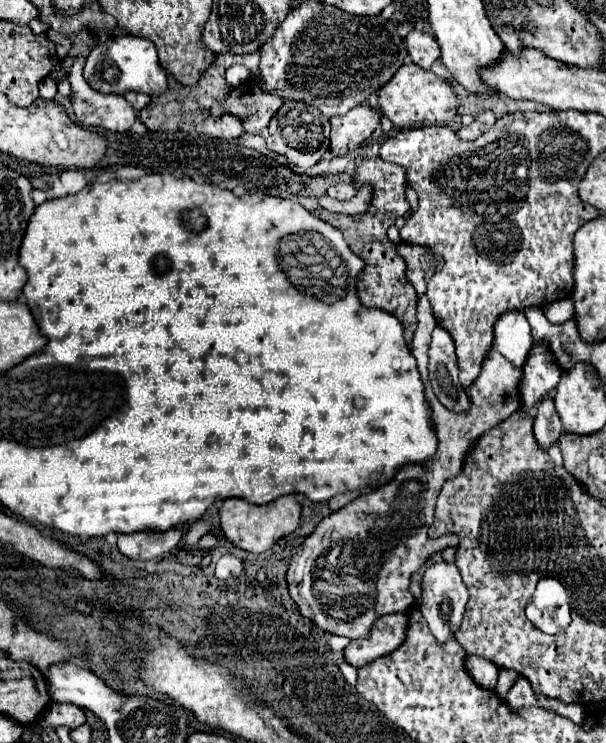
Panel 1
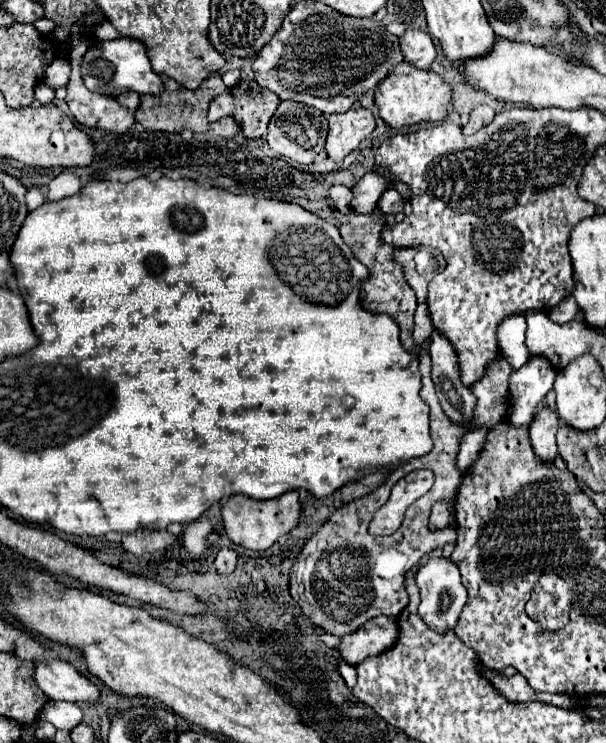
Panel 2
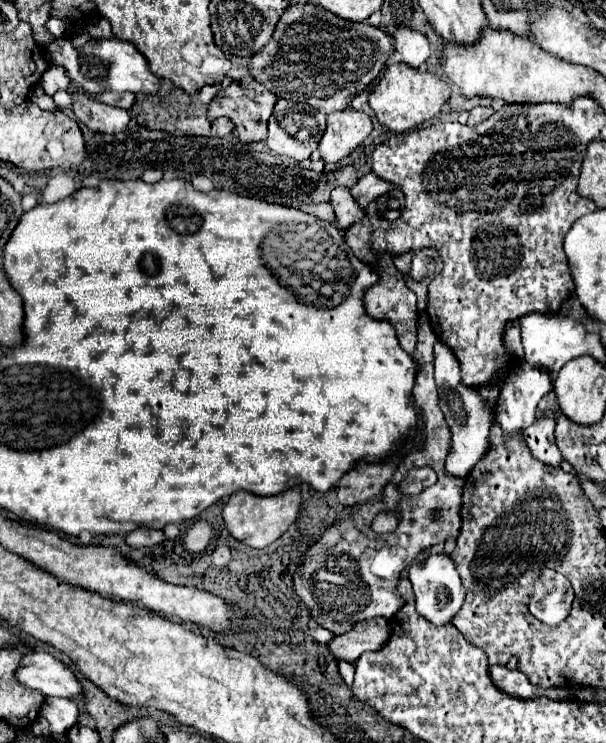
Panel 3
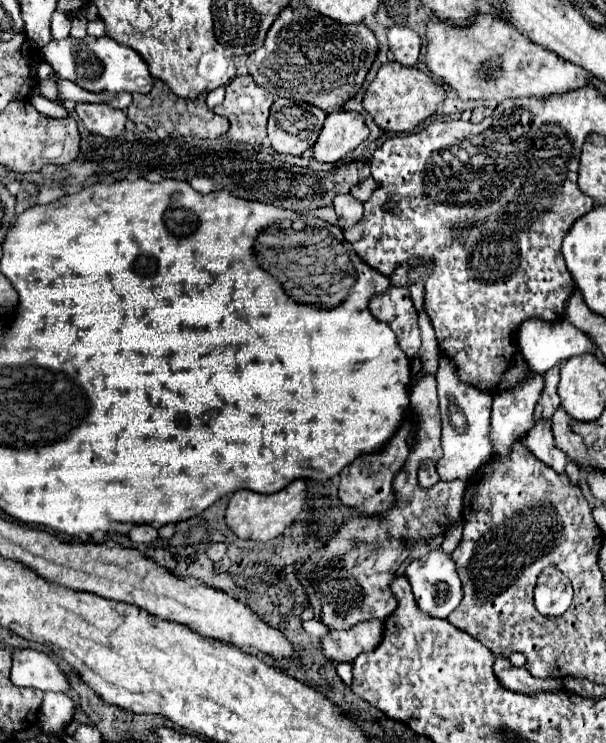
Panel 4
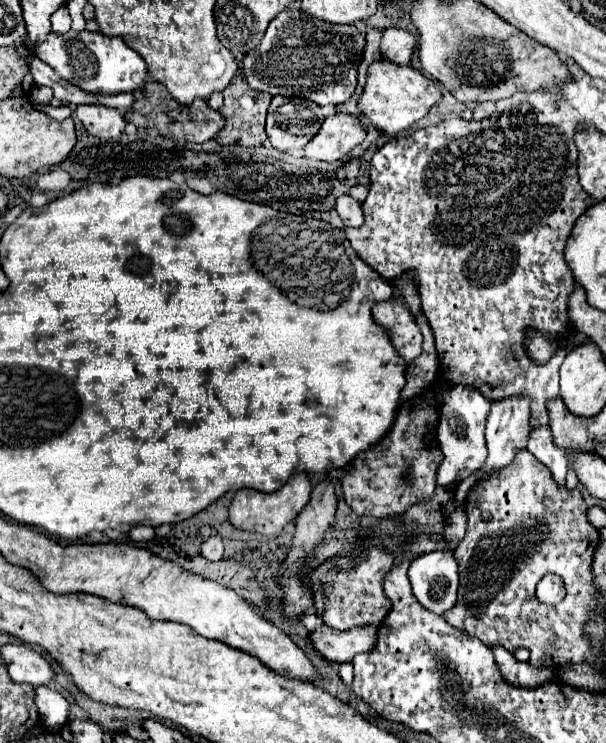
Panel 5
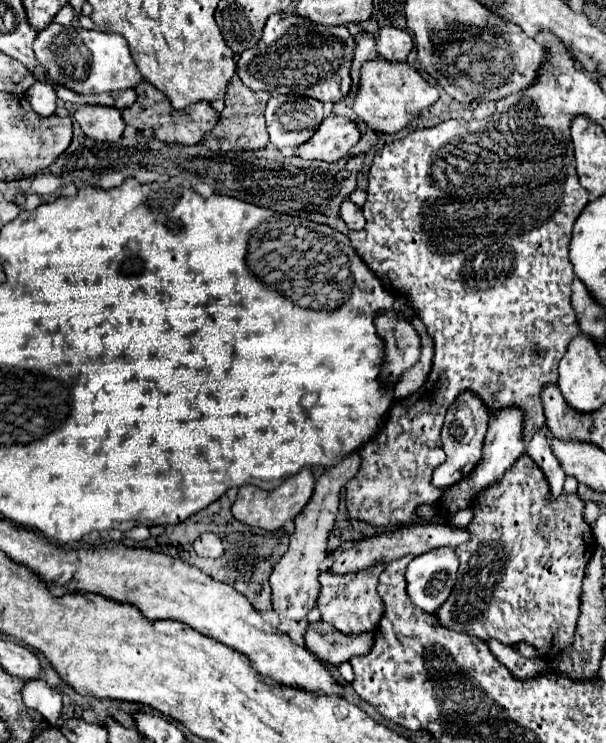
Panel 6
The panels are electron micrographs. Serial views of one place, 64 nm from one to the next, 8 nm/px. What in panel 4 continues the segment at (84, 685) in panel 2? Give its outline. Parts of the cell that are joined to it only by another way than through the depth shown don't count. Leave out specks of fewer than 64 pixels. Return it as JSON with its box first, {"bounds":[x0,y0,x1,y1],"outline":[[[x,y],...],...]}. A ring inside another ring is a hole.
{"bounds":[12,650,70,692],"outline":[[[16,650],[12,660],[12,682],[42,692],[68,692],[70,682],[58,664],[38,650]]]}

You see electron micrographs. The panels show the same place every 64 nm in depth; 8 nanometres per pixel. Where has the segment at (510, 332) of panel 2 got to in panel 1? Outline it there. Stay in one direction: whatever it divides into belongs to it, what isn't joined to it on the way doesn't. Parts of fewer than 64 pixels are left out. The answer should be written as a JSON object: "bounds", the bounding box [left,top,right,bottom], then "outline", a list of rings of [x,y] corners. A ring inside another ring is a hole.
{"bounds":[494,310,534,368],"outline":[[[510,310],[500,316],[494,324],[494,350],[500,352],[506,360],[516,364],[518,368],[524,366],[528,352],[534,340],[530,334],[530,324],[522,310]]]}

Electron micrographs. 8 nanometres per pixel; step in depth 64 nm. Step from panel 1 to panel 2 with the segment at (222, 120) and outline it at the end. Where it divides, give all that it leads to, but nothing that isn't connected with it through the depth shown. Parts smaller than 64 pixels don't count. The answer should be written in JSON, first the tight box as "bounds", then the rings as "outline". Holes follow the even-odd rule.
{"bounds":[136,72,240,136],"outline":[[[212,72],[196,90],[186,90],[186,88],[178,86],[174,80],[168,80],[164,96],[156,96],[156,98],[144,96],[142,106],[136,110],[136,122],[140,122],[142,126],[146,126],[150,130],[164,130],[164,132],[192,130],[192,132],[212,132],[218,136],[234,136],[240,130],[240,126],[236,124],[234,118],[222,118],[218,122],[208,122],[208,118],[206,118],[210,100],[214,100],[214,96],[224,90],[226,90],[226,86],[218,72]]]}

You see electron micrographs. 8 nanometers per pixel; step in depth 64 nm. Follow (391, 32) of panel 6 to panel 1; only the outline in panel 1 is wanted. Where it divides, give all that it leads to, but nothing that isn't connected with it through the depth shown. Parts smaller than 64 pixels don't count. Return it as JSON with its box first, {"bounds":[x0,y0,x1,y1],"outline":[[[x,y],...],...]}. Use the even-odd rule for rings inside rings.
{"bounds":[406,30,440,70],"outline":[[[412,30],[406,38],[406,48],[408,48],[408,56],[414,64],[418,64],[424,70],[430,70],[430,66],[434,64],[434,60],[440,58],[440,46],[434,40],[434,36],[420,32],[420,30]]]}

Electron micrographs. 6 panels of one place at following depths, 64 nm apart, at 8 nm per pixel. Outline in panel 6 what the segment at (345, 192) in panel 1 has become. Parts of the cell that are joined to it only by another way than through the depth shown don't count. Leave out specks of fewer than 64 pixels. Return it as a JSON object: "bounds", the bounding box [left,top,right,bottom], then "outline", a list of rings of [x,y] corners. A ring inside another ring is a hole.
{"bounds":[340,198,366,230],"outline":[[[346,198],[340,204],[340,216],[342,216],[342,220],[346,222],[346,226],[350,230],[362,230],[364,224],[366,224],[364,214],[362,214],[362,208],[358,208],[350,198]]]}

